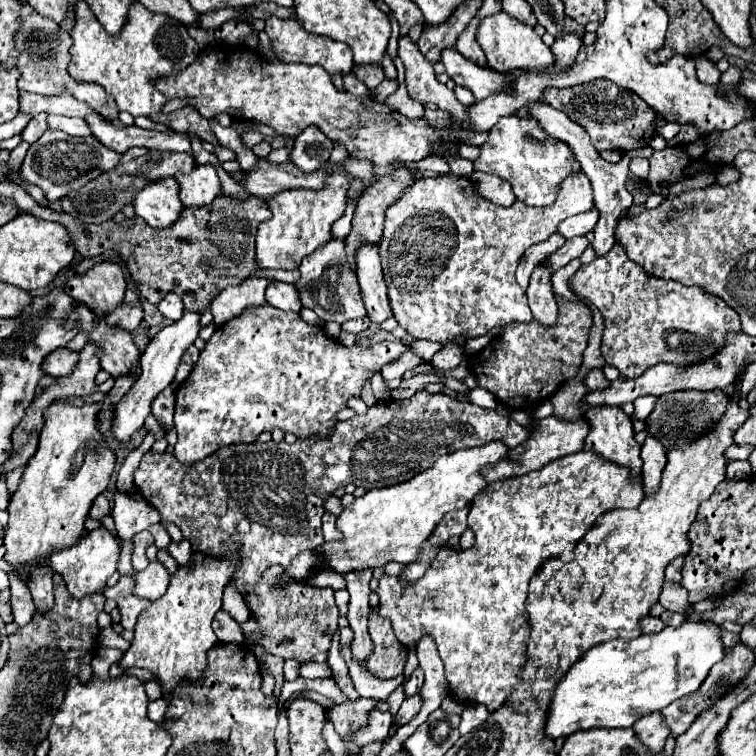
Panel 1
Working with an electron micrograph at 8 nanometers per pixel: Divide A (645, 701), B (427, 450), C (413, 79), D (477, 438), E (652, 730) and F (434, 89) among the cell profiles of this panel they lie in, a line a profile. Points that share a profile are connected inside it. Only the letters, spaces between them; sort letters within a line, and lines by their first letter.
A
B D
C F
E

